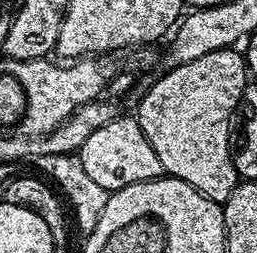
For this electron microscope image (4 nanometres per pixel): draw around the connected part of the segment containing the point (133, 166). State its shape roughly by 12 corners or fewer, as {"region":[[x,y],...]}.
{"region":[[135,116],[97,128],[77,155],[110,192],[163,174]]}

